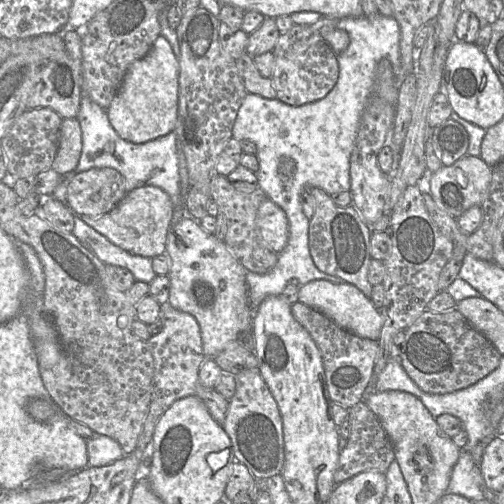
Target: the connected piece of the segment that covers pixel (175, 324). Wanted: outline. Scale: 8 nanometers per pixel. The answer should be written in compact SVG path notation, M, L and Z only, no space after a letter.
M169 302L160 305L159 318L163 328L160 333L151 336L146 341L154 359L153 398L167 409L178 399L196 396L204 403L213 419L222 426L226 418L229 400L214 388L204 387L199 381L199 368L206 357L202 349L198 322L191 314L171 307Z

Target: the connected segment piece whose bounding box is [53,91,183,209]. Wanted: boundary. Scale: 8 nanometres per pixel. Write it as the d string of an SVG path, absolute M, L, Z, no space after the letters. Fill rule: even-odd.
M82 91L80 110L77 115L82 131L82 152L75 170L65 174L57 185L53 197L67 203L68 182L77 174L91 168L113 168L125 179L125 191L143 185L153 185L163 189L170 197L173 207L181 208L183 201L179 189L178 158L176 154L177 136L174 131L145 143L132 143L123 139L111 125L107 111L93 102Z

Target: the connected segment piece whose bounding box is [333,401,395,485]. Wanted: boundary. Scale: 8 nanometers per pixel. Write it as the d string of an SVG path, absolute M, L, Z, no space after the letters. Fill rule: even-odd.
M364 401L358 402L349 409L349 421L351 433L346 446L339 453L338 464L333 476L336 485L364 471L386 473L391 462L395 460L390 437Z

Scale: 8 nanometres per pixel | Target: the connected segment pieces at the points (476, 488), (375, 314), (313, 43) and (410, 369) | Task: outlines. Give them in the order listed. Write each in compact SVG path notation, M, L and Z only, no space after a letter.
M461 450L458 461L453 467L447 493L458 494L469 500L484 499L484 480L479 464L469 451Z
M313 280L299 287L298 301L319 310L341 328L362 338L378 341L383 317L372 301L353 284Z
M294 24L289 31L279 36L272 51L274 55L272 83L277 92L277 99L291 106L301 106L324 98L333 89L339 77L336 53L324 37L312 31L309 26Z
M456 308L447 312L425 310L404 330L404 335L398 360L415 384L431 394L454 392L478 382L496 369L502 358Z

